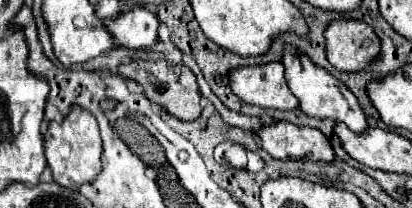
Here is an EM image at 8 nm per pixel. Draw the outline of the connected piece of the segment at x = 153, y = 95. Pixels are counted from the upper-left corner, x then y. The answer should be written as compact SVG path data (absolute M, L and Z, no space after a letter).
M134 60L128 64L120 64L118 74L142 84L144 94L150 102L162 106L166 112L170 112L172 116L176 116L180 120L186 120L186 122L196 120L202 112L202 106L200 106L202 98L198 92L196 76L184 64L174 64L174 62L166 62L166 60Z

